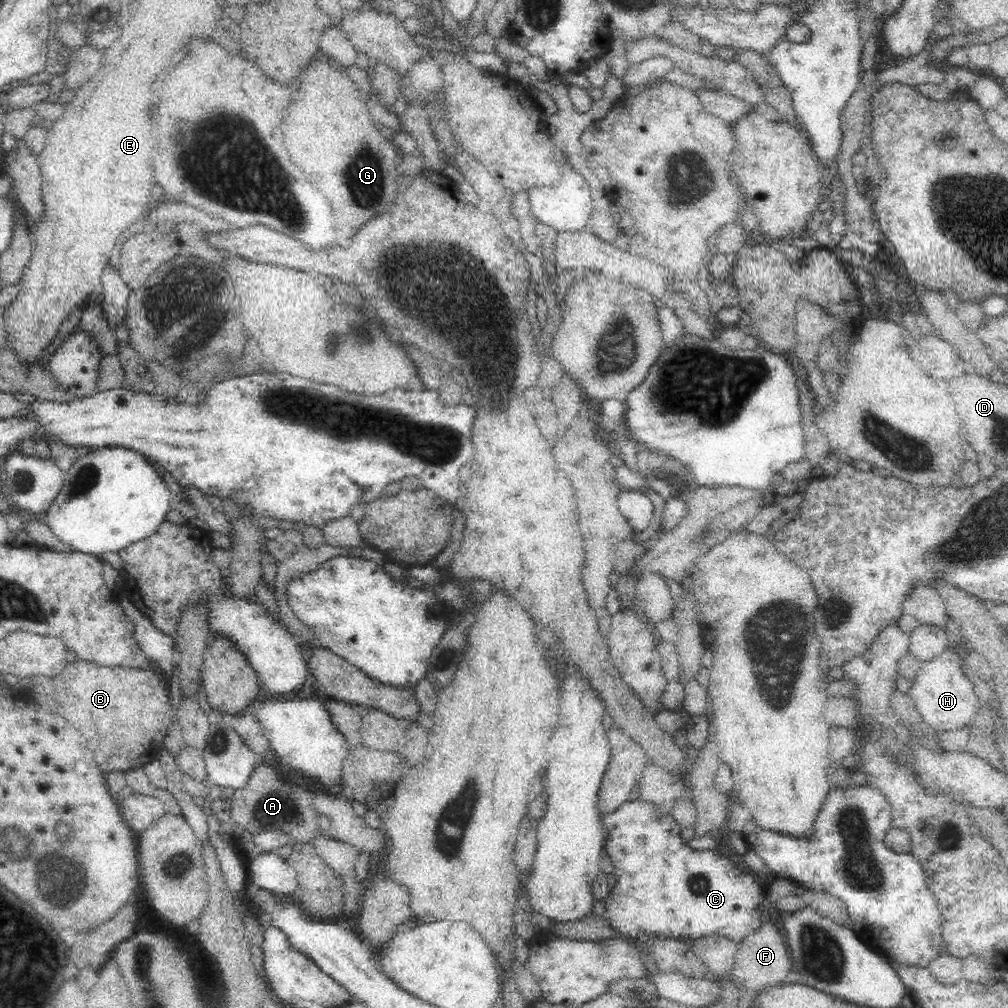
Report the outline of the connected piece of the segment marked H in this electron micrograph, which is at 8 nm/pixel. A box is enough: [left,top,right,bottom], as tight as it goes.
[907,650,979,733]

